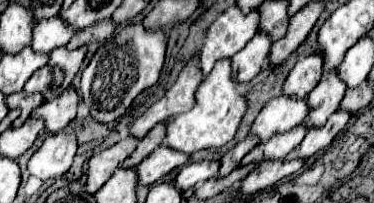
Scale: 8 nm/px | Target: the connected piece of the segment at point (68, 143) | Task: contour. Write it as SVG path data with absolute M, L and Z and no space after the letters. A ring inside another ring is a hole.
M53 134L47 136L41 148L29 158L29 174L37 176L41 180L51 180L63 176L73 162L73 156L77 152L77 140L73 134Z

